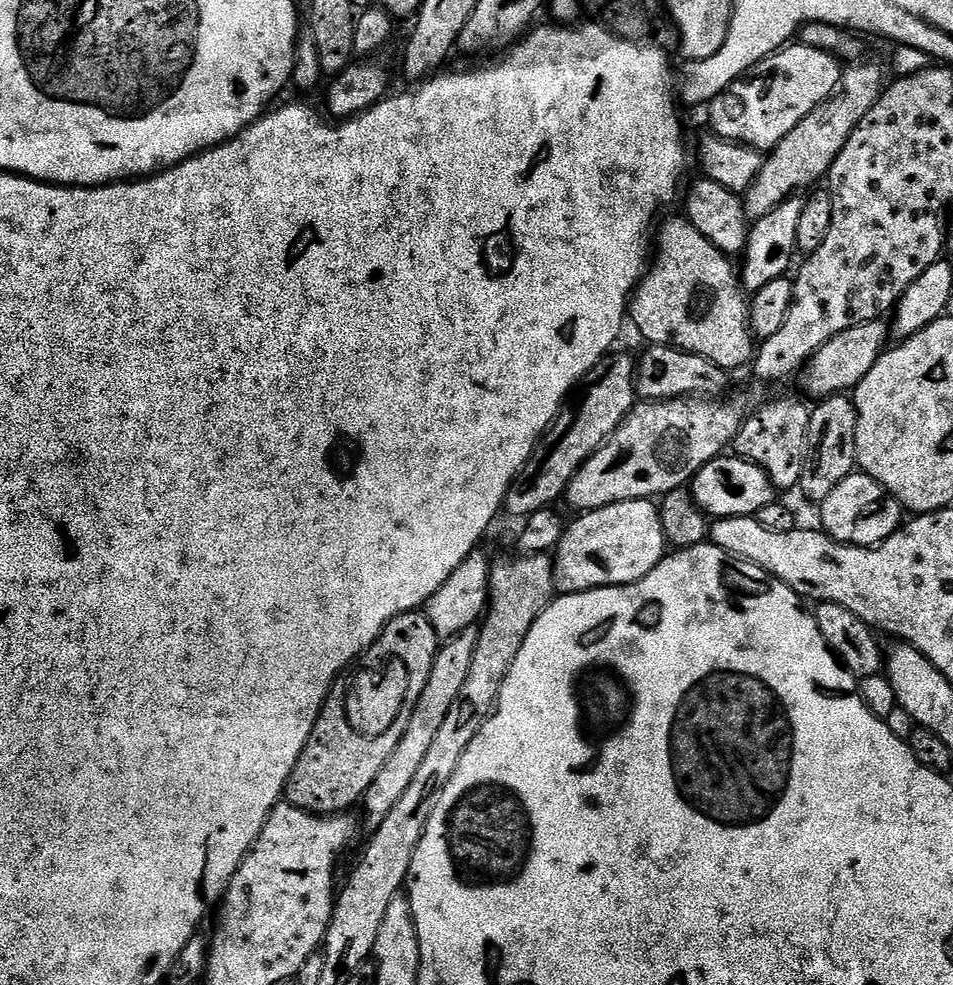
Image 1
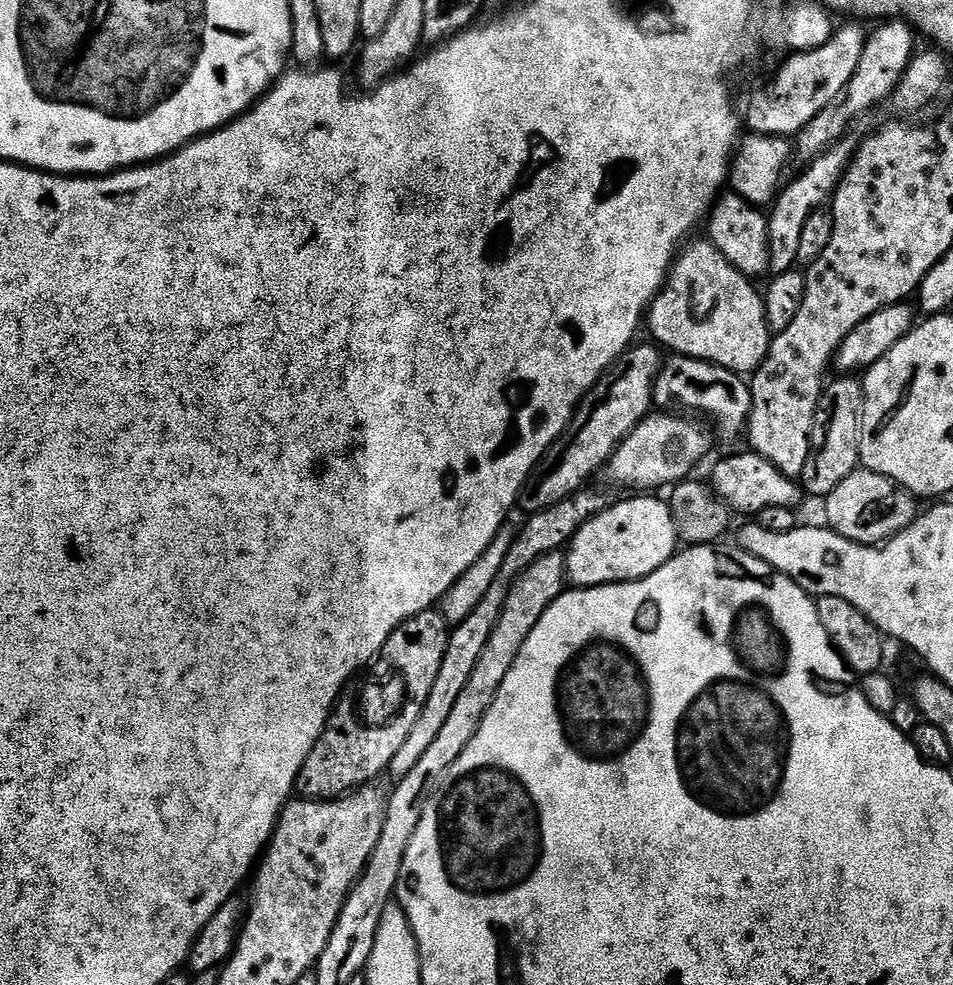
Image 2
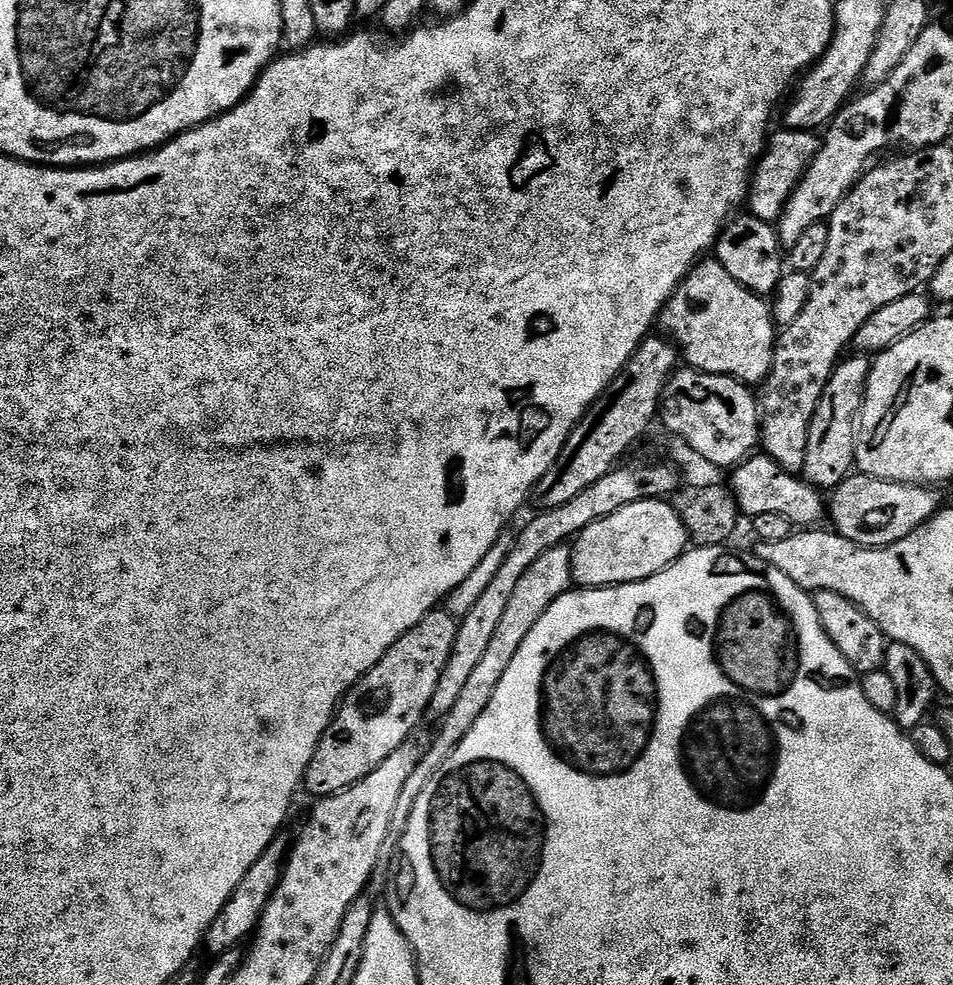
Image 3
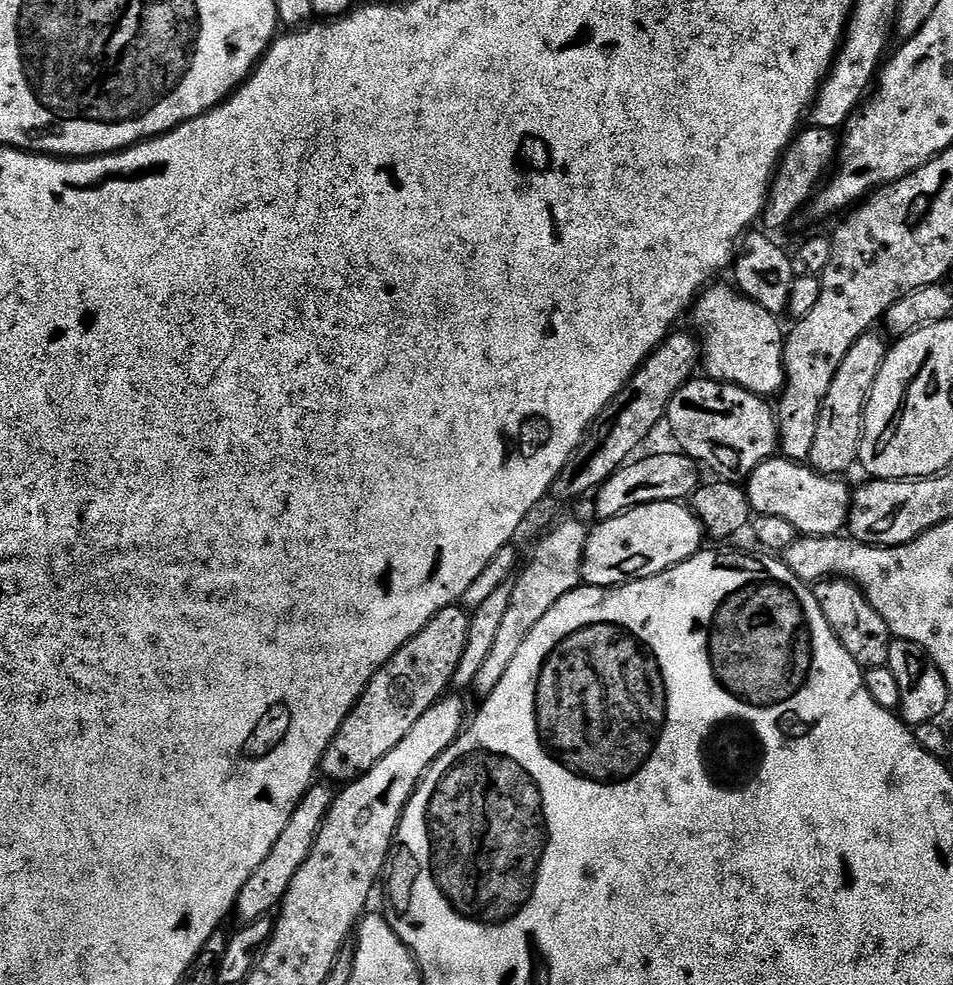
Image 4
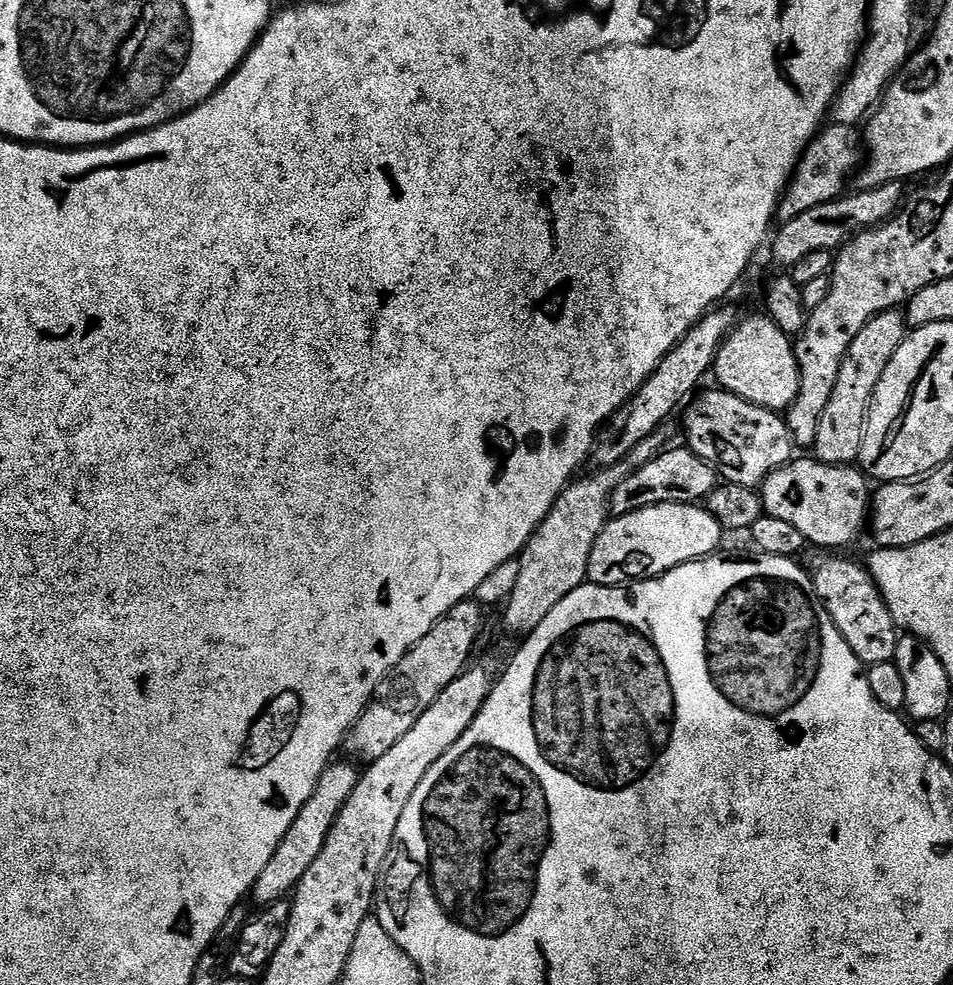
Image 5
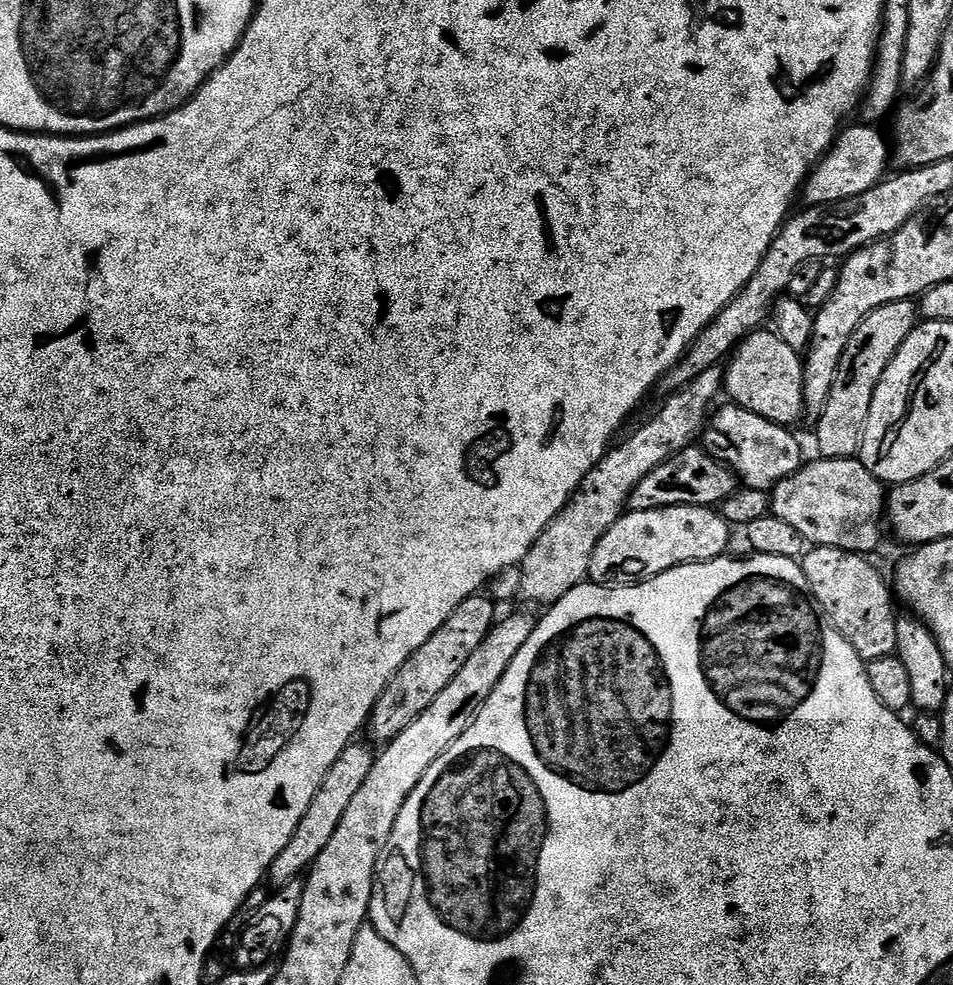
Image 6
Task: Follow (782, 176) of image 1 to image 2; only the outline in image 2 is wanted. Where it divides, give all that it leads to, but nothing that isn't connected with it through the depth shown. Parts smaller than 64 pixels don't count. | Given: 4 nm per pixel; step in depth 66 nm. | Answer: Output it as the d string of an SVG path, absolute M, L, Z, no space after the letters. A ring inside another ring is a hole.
M892 18L879 24L882 25L873 33L870 32L864 41L858 68L854 76L850 78L844 95L836 103L826 106L826 110L822 110L822 114L818 114L818 118L811 120L804 131L799 133L794 144L794 152L799 159L801 156L804 162L810 162L814 157L826 151L835 140L841 140L845 132L855 125L852 123L856 118L883 101L885 103L908 69L908 64L916 50L914 46L916 34L912 26L899 18Z

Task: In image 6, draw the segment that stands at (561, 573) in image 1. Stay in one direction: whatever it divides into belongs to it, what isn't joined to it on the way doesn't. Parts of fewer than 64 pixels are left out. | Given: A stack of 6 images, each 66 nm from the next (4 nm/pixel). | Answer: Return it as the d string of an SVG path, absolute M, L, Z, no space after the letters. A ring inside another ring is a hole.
M678 506L677 508L659 508L645 512L628 512L621 516L610 530L598 542L594 550L594 558L590 558L588 580L593 584L605 586L627 586L633 582L650 580L671 568L683 564L700 564L704 560L718 560L725 555L728 548L728 532L730 526L724 521L719 511L712 508L695 508L694 506Z

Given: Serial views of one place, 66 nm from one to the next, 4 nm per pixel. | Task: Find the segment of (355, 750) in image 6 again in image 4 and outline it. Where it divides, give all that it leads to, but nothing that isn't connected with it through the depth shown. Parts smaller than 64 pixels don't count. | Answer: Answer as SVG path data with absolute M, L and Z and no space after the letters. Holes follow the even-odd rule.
M313 783L307 794L302 797L286 830L282 830L282 838L278 838L278 842L274 844L274 850L270 850L262 866L258 866L254 874L250 874L250 882L242 886L236 899L234 912L235 915L241 916L244 924L252 924L255 920L271 917L286 898L286 890L290 890L290 882L294 882L294 876L298 874L298 870L302 870L306 858L310 858L310 850L314 850L314 842L322 830L326 814L330 806L335 803L337 795L331 783L320 783Z

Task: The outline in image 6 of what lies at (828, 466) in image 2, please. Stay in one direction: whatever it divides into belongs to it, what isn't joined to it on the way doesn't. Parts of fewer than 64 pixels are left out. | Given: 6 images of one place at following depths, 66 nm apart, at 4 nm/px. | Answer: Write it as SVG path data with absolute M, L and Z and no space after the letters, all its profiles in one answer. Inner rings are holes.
M916 300L890 302L886 306L878 306L861 322L858 330L846 342L846 350L842 354L842 362L838 362L838 378L834 378L834 386L830 390L830 398L826 402L826 410L822 410L822 418L814 425L816 444L820 447L819 455L825 460L850 460L859 453L860 443L864 441L864 427L870 418L870 402L874 402L874 390L894 354L910 338L918 323L918 304Z

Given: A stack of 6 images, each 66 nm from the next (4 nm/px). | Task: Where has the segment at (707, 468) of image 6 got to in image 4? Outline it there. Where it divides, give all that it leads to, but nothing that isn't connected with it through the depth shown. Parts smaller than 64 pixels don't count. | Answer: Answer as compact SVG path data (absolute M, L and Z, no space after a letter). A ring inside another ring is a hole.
M679 450L656 452L645 460L640 459L636 458L624 464L605 484L600 485L594 496L597 521L621 516L623 512L628 512L631 508L646 506L654 502L687 501L702 483L701 469L696 461L691 460Z

